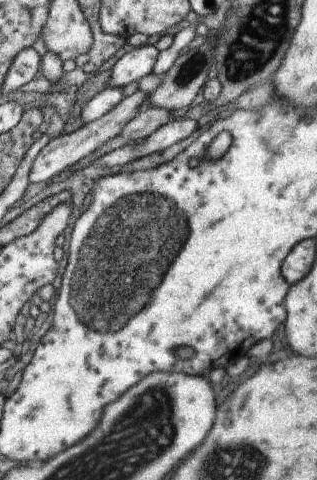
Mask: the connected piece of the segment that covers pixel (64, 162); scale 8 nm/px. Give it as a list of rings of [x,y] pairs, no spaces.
[[[136,90],[132,95],[125,97],[125,99],[117,105],[111,112],[108,112],[104,117],[97,119],[93,122],[88,122],[80,129],[77,129],[72,133],[64,133],[57,138],[52,138],[36,156],[34,163],[32,163],[32,169],[30,169],[30,183],[42,183],[52,179],[54,175],[58,175],[60,171],[78,164],[79,161],[90,157],[93,153],[96,153],[101,147],[104,147],[107,143],[110,143],[115,137],[118,137],[123,132],[124,127],[130,123],[142,109],[142,105],[149,99],[149,93]]]

